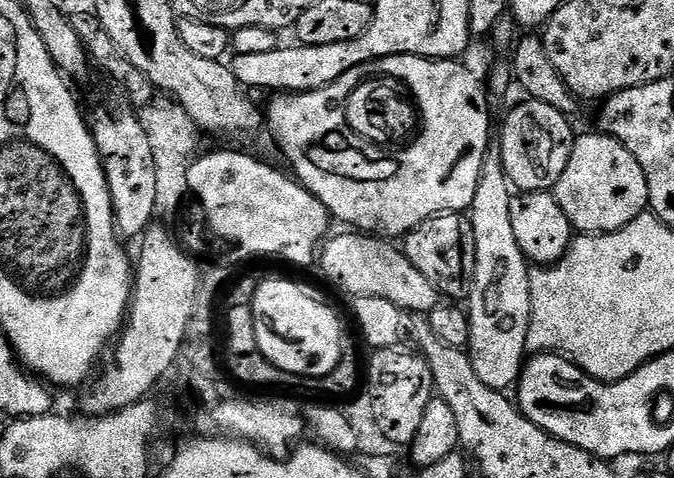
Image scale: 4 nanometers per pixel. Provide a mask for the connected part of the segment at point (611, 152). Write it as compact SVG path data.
M593 130L589 136L582 134L575 137L573 153L566 165L566 170L558 178L554 187L556 201L566 210L573 229L580 234L609 234L620 228L625 228L634 218L645 215L649 207L648 179L634 154L621 142L612 136L606 136Z

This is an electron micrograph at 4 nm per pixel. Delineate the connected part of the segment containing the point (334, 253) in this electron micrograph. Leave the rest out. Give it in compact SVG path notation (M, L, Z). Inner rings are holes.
M344 230L337 240L325 239L319 253L318 264L332 288L340 287L349 292L349 297L378 296L394 302L405 313L424 312L430 314L441 307L437 281L426 275L423 268L410 262L410 258L395 243L376 234L365 234L359 230Z

